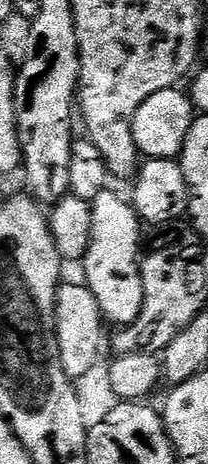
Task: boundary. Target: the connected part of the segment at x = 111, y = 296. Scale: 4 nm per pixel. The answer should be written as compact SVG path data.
M115 189L98 193L98 197L90 200L90 206L92 209L92 232L88 251L82 260L85 275L83 278L98 301L101 316L109 324L133 323L142 309L144 300L144 286L140 276L142 220L136 214L136 208L132 206L131 202L125 196L123 199Z

